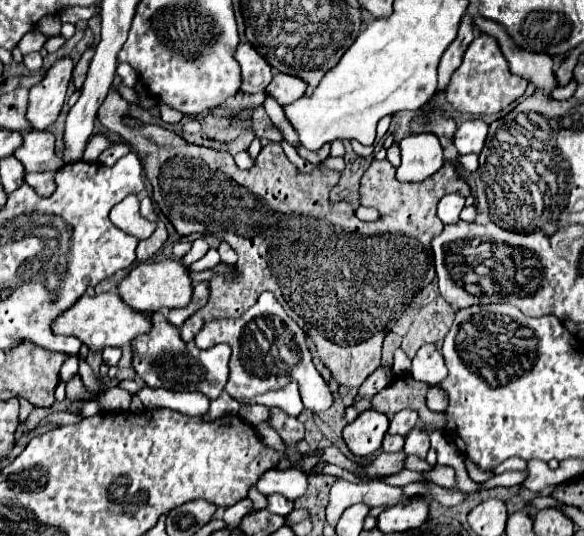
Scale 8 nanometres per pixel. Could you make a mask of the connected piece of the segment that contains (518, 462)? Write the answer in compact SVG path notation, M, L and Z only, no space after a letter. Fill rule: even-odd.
M513 456L513 458L507 458L505 462L501 462L501 466L495 466L491 472L493 474L501 474L505 470L525 470L525 468L527 468L527 462L517 458L517 456Z

